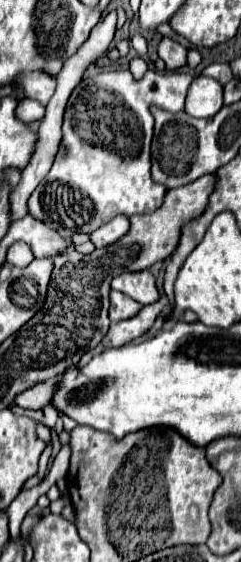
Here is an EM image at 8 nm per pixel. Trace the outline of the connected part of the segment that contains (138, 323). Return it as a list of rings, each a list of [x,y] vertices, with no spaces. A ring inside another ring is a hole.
[[[161,296],[159,302],[155,302],[155,304],[151,304],[151,306],[143,306],[141,312],[139,312],[135,318],[123,320],[123,322],[119,322],[119,324],[111,324],[107,336],[99,342],[99,346],[95,346],[93,350],[89,350],[89,352],[79,360],[77,366],[79,366],[79,368],[85,366],[93,356],[101,354],[105,348],[119,348],[119,346],[125,346],[127,342],[137,340],[141,334],[145,334],[145,332],[153,326],[155,318],[157,318],[159,312],[167,306],[167,302],[169,302],[167,296]]]

